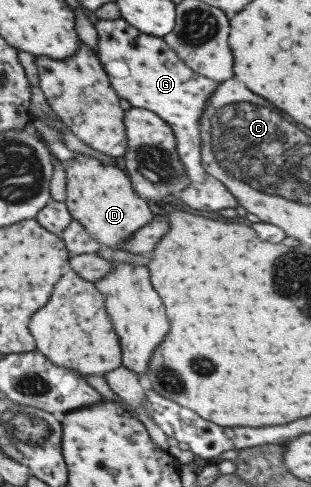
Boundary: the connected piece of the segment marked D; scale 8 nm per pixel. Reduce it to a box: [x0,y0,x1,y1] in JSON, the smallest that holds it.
[63,153,153,249]

